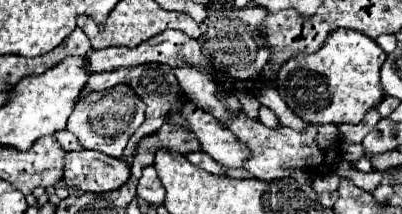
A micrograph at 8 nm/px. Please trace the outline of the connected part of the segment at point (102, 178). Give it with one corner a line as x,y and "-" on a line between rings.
94,150
68,152
64,164
62,180
68,188
82,192
116,190
130,176
130,166
124,160

